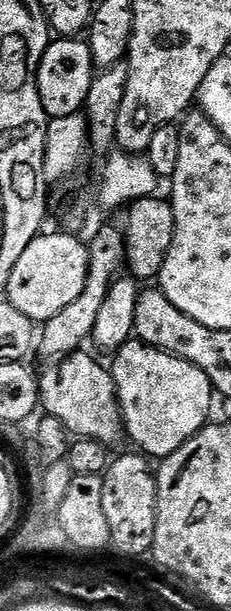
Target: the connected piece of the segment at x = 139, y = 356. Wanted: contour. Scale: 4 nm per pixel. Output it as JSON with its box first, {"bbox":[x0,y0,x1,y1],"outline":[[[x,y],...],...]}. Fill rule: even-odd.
{"bbox":[112,342,215,457],"outline":[[[140,342],[124,344],[112,360],[124,431],[146,457],[171,455],[210,423],[209,411],[215,401],[213,384],[194,364]]]}

